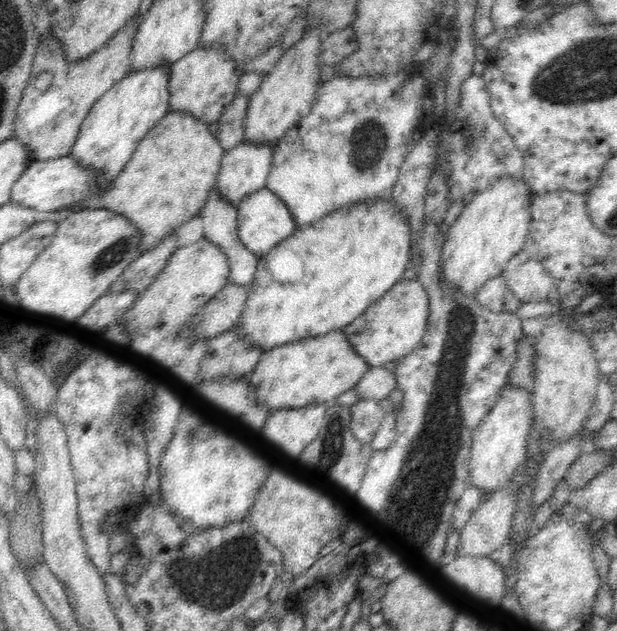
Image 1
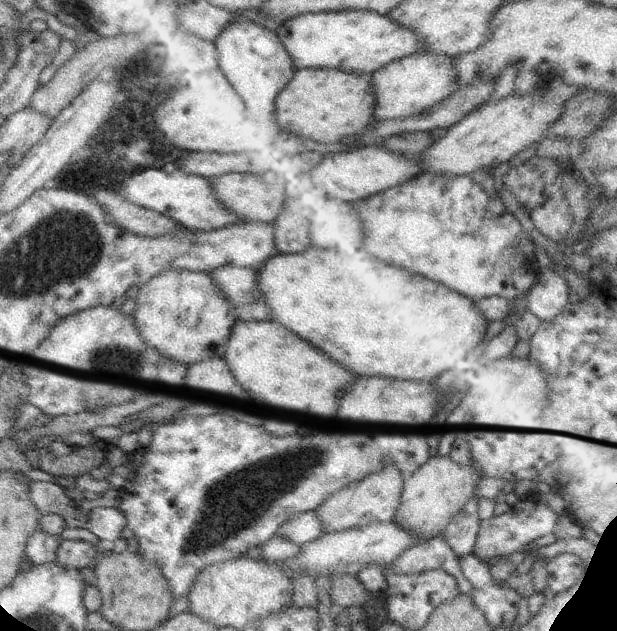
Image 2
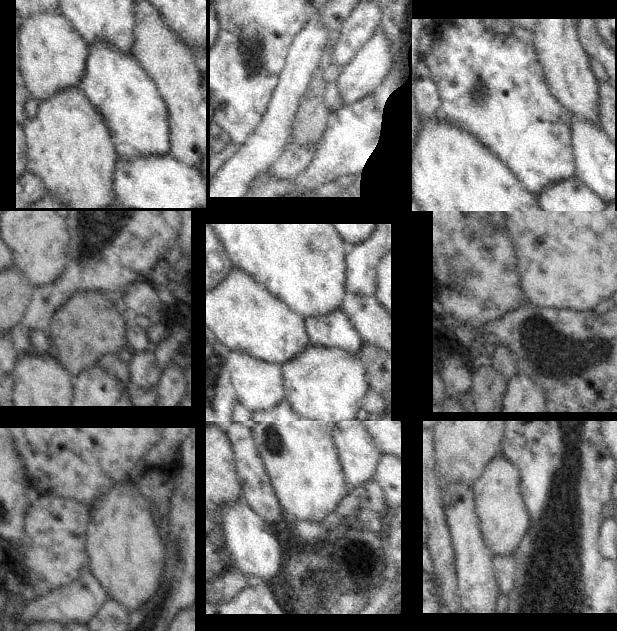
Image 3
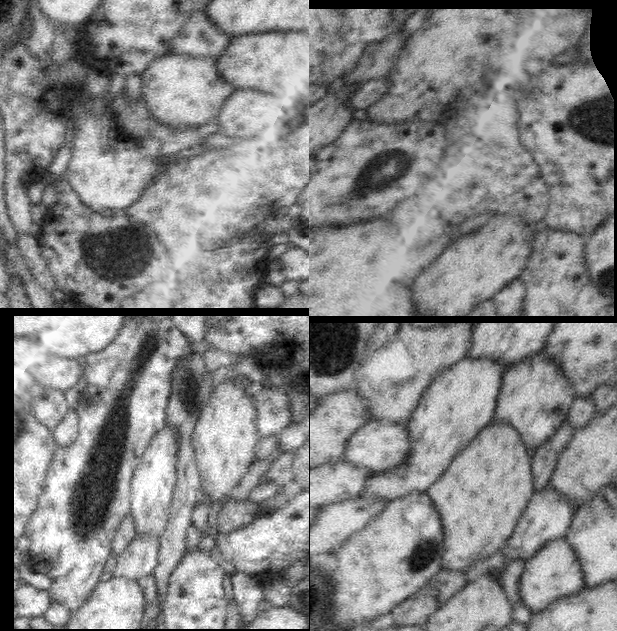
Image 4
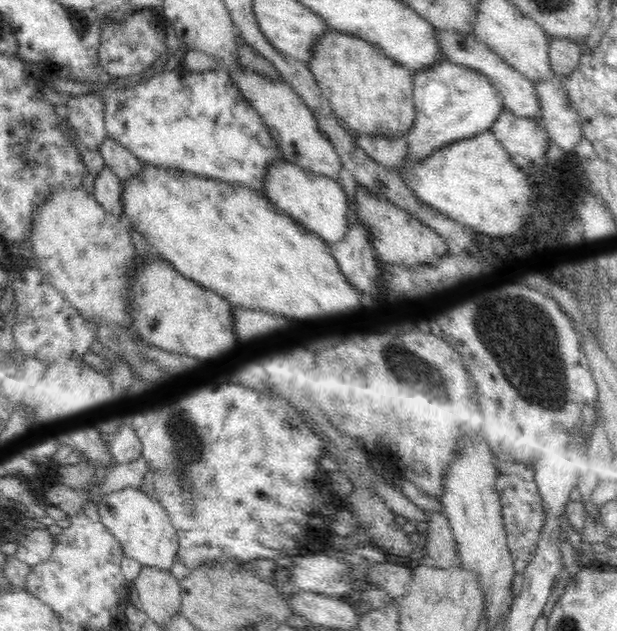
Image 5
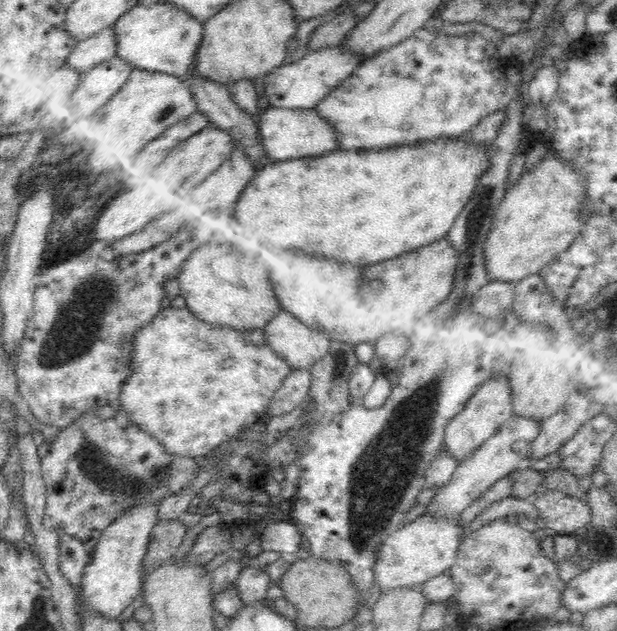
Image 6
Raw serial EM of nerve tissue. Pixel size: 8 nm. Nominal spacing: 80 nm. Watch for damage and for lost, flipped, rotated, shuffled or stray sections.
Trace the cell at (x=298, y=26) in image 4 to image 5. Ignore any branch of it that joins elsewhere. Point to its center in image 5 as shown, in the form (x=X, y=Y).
(x=249, y=249)

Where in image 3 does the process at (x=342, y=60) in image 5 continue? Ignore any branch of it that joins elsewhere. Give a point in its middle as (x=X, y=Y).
(x=68, y=147)

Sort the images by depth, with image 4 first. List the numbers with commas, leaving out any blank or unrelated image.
4, 1, 3, 6, 2, 5

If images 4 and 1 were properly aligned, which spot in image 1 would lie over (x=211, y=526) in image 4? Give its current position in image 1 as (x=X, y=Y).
(x=569, y=486)

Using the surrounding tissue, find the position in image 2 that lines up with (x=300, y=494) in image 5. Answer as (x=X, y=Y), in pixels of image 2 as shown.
(x=144, y=470)

